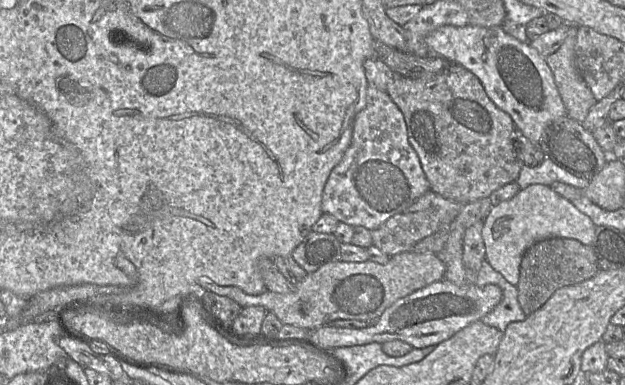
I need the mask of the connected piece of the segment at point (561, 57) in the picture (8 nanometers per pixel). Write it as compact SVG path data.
M571 26L560 48L545 61L552 71L567 116L582 123L597 100L576 67L576 33L577 28Z

